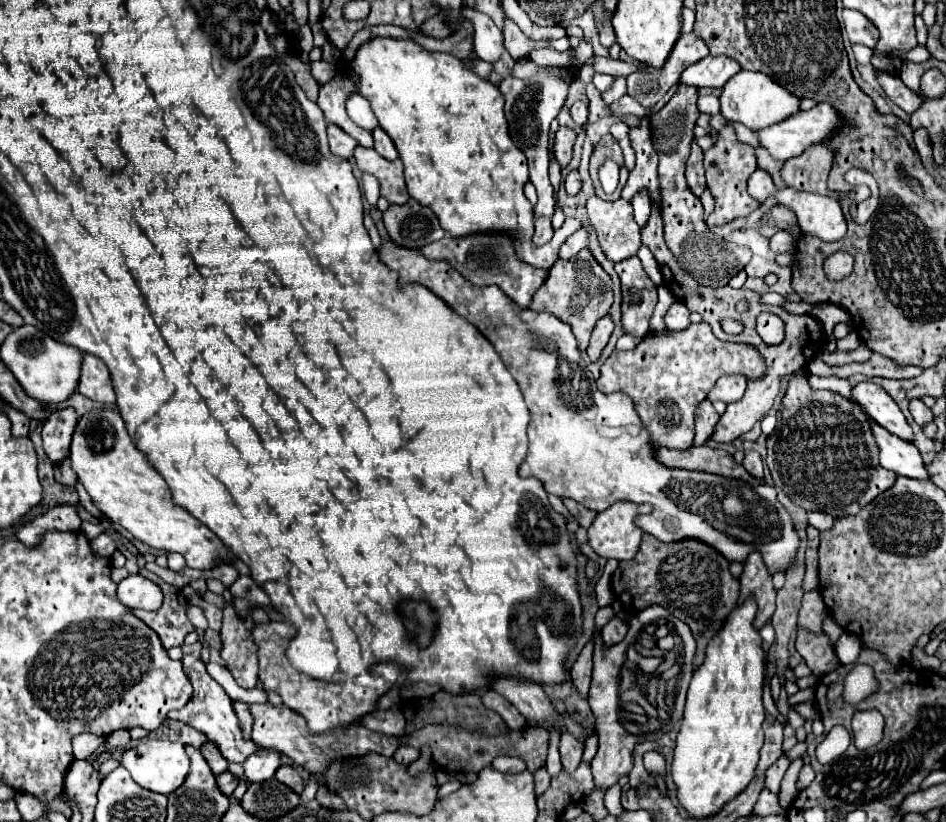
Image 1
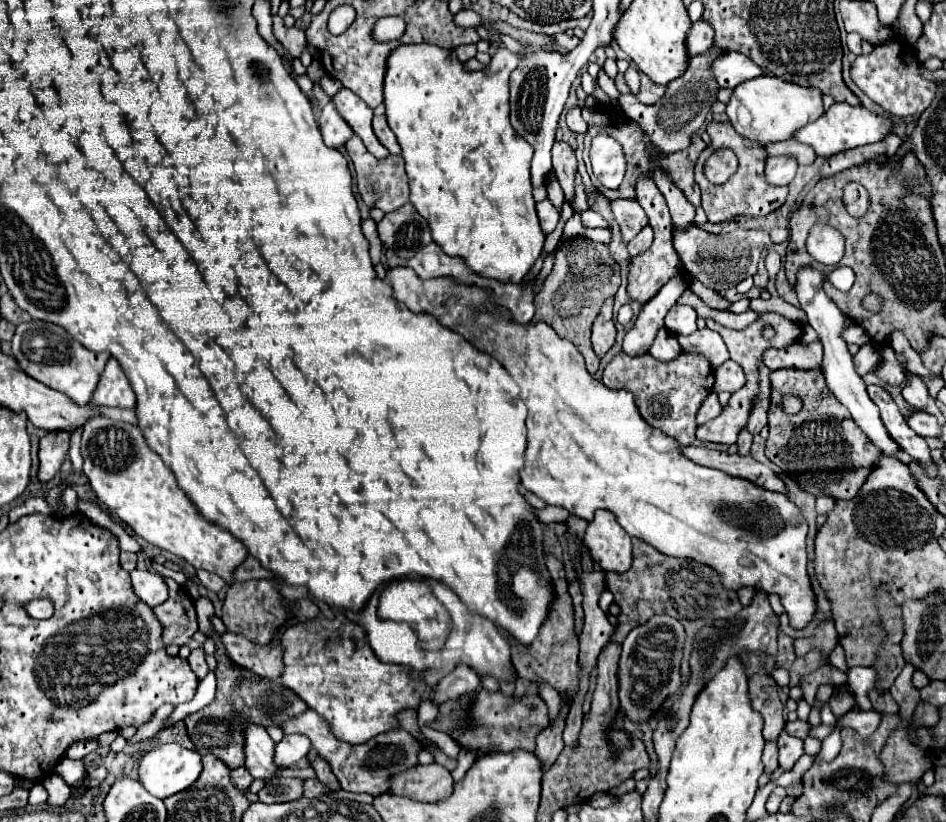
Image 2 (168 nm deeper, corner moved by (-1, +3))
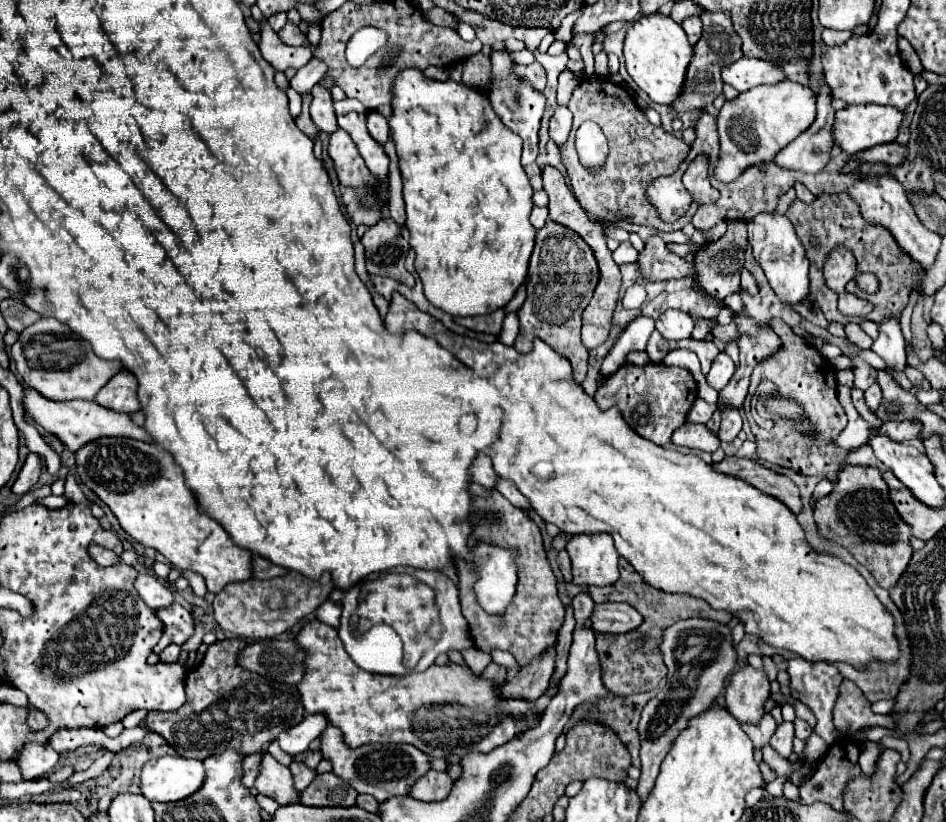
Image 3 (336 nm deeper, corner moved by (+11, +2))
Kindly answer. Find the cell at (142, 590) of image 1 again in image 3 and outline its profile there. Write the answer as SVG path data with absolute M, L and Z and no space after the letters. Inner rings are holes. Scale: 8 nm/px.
M148 573L138 575L136 581L134 581L134 587L136 587L140 599L152 609L166 607L166 605L174 603L174 597L172 597L170 589L166 585L162 585L162 581L154 575L148 575Z

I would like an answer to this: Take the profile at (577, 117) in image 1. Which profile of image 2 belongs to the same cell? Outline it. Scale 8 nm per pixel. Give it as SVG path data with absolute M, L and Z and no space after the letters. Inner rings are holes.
M570 108L570 110L566 112L566 124L568 124L568 128L570 128L572 132L576 132L576 134L584 134L584 132L588 130L588 124L584 122L580 108Z

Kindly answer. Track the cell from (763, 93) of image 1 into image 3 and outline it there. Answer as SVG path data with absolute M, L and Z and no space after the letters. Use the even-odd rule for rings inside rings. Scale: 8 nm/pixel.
M780 81L776 85L762 85L740 93L736 99L726 101L718 113L720 135L720 163L714 169L716 177L724 183L734 181L742 169L772 161L786 143L794 141L804 129L812 125L816 117L816 93L792 81Z

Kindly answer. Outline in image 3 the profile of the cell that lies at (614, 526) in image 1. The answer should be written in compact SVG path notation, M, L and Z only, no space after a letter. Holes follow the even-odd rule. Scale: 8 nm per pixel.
M610 533L574 535L570 537L566 551L572 557L572 575L578 585L606 587L614 583L618 575L618 551Z

